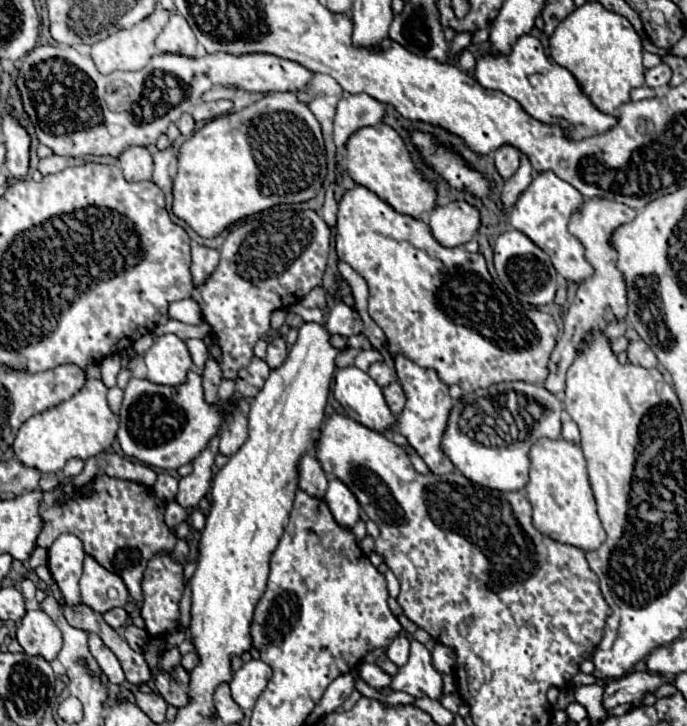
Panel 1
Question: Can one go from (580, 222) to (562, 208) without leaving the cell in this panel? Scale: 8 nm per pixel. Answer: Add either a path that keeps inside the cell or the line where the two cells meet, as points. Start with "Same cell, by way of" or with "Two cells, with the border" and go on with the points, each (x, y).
Two cells, with the border (578, 285), (583, 279), (589, 278), (593, 274), (593, 268), (584, 256), (582, 243), (568, 228), (571, 215), (583, 202), (583, 197)

